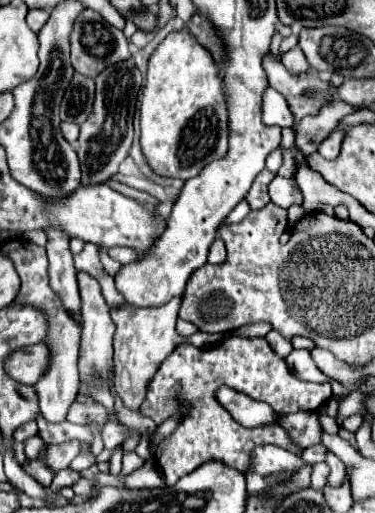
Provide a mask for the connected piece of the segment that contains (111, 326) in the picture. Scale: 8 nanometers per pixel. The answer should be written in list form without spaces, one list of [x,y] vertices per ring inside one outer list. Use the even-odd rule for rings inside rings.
[[[77,273],[77,281],[79,281],[79,291],[81,291],[81,325],[83,325],[83,335],[81,335],[81,353],[79,353],[79,375],[81,375],[81,393],[91,395],[93,399],[97,399],[111,415],[115,413],[113,407],[113,395],[109,393],[107,387],[107,373],[111,367],[111,357],[113,357],[113,331],[115,331],[115,323],[111,319],[111,309],[107,309],[107,303],[103,301],[99,283],[89,275],[89,273]],[[91,371],[99,371],[103,377],[103,389],[95,389],[89,381]]]

